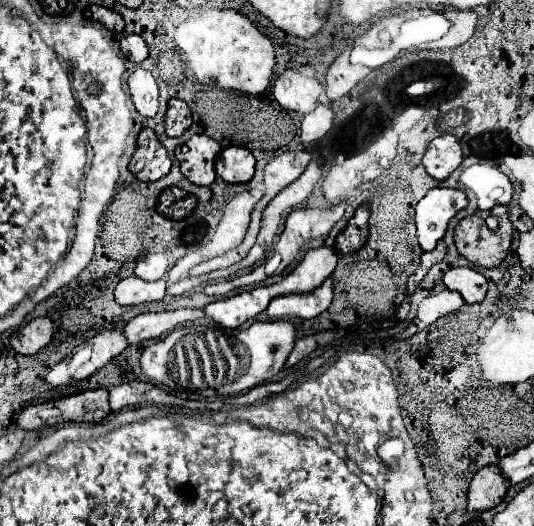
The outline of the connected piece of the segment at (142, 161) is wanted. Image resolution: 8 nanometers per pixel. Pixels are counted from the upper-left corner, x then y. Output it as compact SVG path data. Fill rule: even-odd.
M142 129L142 133L138 135L136 151L128 169L138 181L156 181L170 171L166 149L152 129Z

